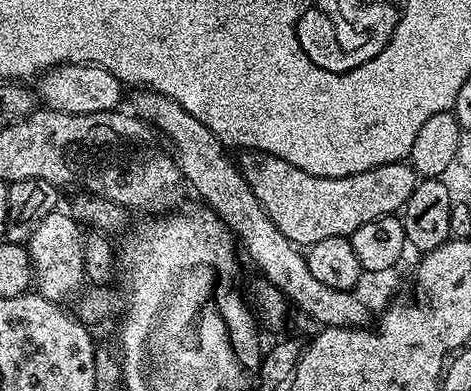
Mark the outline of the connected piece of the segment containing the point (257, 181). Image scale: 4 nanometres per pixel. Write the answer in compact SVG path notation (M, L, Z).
M264 151L242 154L239 170L275 225L292 243L307 249L326 237L352 237L359 225L380 215L397 215L417 188L419 176L408 162L379 165L351 177L315 177Z

